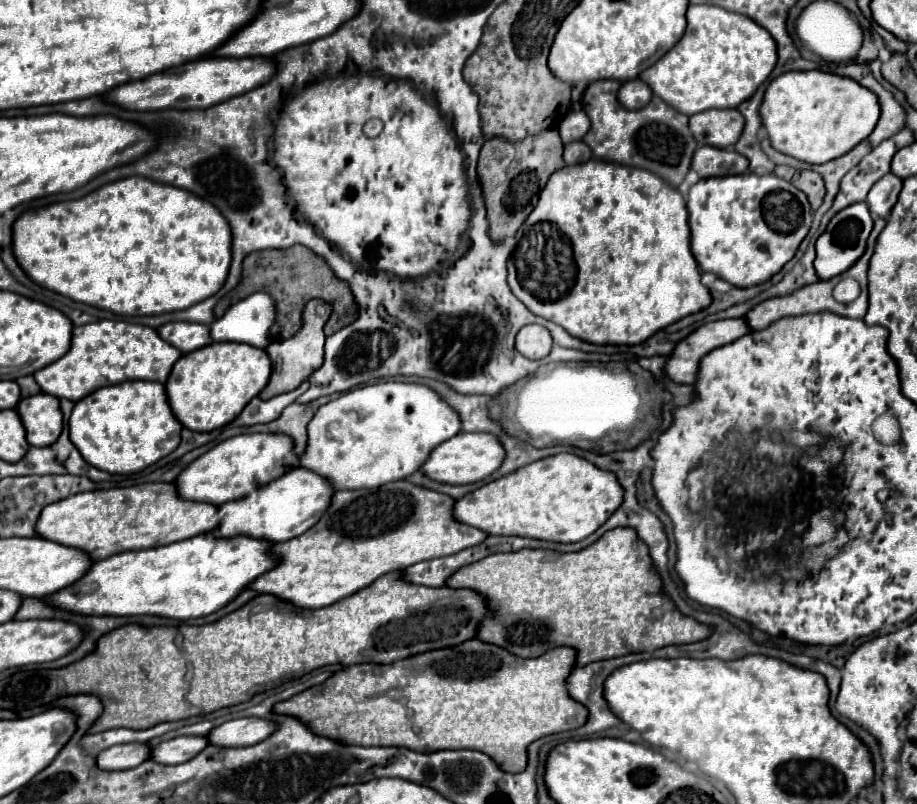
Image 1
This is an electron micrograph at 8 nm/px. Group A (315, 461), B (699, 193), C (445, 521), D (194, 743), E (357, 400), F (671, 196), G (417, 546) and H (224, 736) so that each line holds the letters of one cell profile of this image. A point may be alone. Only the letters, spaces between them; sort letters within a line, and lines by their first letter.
A E
B
C G
D
F
H

